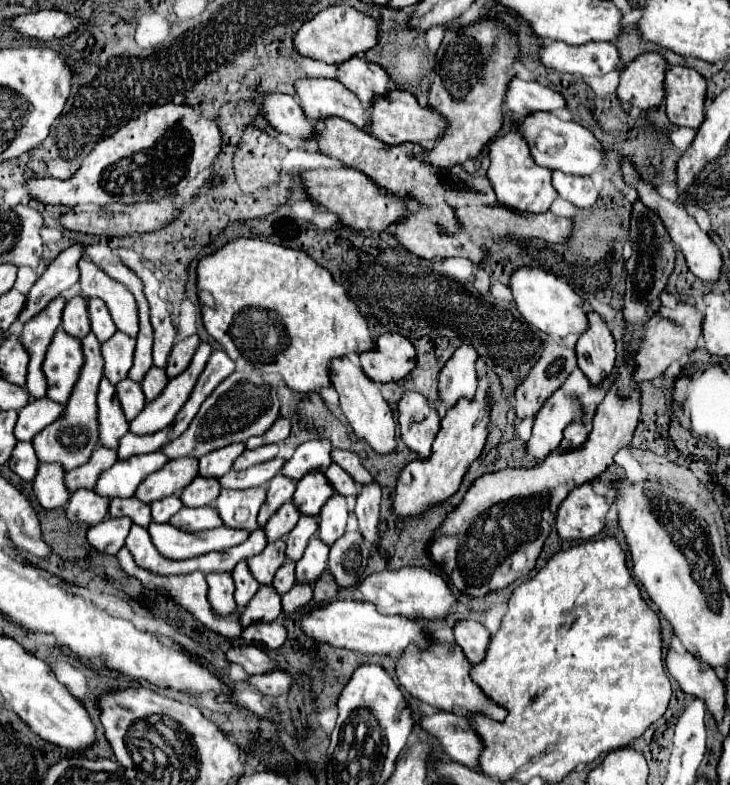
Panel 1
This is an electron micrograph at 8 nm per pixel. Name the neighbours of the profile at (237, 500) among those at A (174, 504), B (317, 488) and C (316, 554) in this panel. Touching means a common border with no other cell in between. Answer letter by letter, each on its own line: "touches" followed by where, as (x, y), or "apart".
A: apart
B: apart
C: apart

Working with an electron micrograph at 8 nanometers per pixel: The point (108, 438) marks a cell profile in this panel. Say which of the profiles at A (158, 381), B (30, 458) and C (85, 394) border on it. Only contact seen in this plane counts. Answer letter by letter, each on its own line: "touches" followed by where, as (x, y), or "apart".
A: apart
B: apart
C: touches (97, 409)

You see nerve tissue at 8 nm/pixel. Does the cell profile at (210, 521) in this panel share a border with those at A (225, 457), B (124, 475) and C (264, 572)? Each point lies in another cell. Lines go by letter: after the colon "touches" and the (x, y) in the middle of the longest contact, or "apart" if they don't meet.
A: apart
B: apart
C: apart

